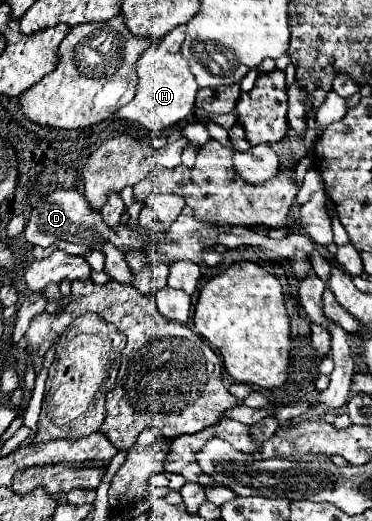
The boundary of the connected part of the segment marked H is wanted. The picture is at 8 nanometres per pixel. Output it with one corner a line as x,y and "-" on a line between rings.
179,25
171,33
167,33
163,39
159,39
157,45
141,53
135,65
135,71
139,77
137,95
133,101
129,101
127,105
123,105
121,109
113,113
115,119
139,123
153,135
160,135
165,129
175,125
177,121
183,121
193,111
195,95
199,87
197,87
193,73
189,71
187,61
181,55
183,39
185,39
185,25

